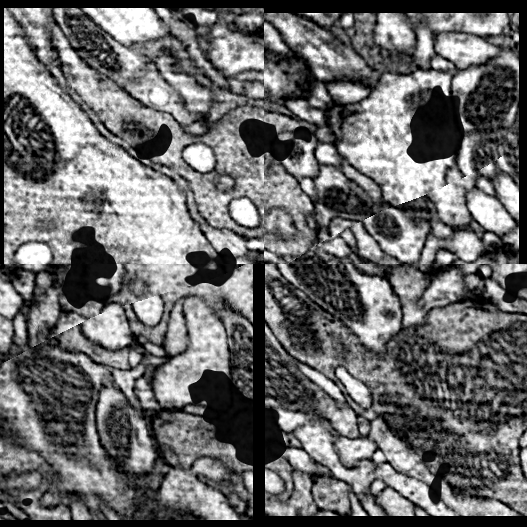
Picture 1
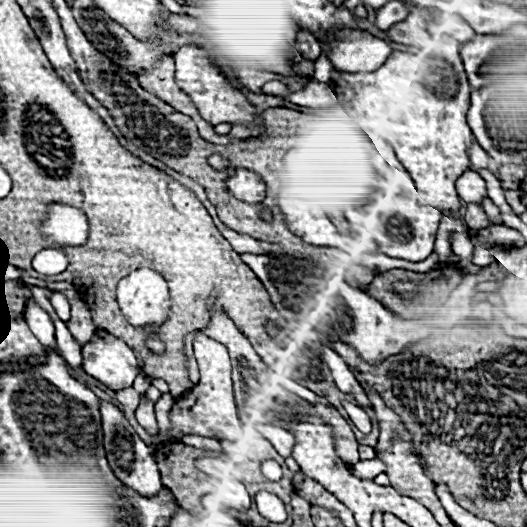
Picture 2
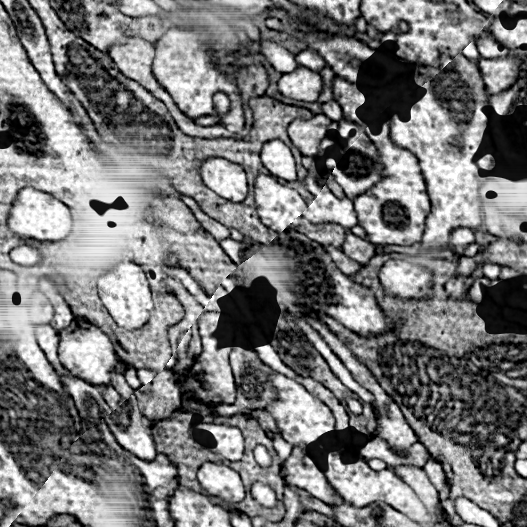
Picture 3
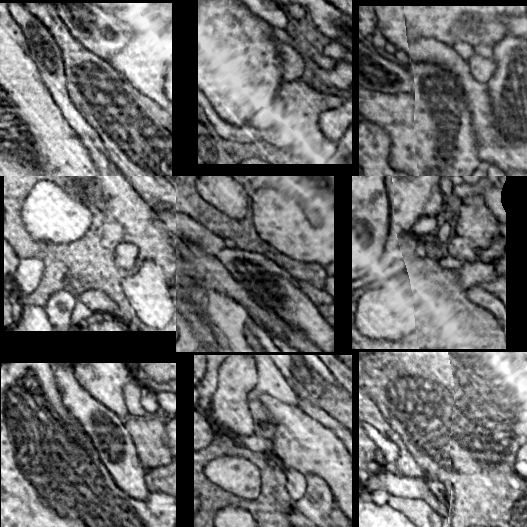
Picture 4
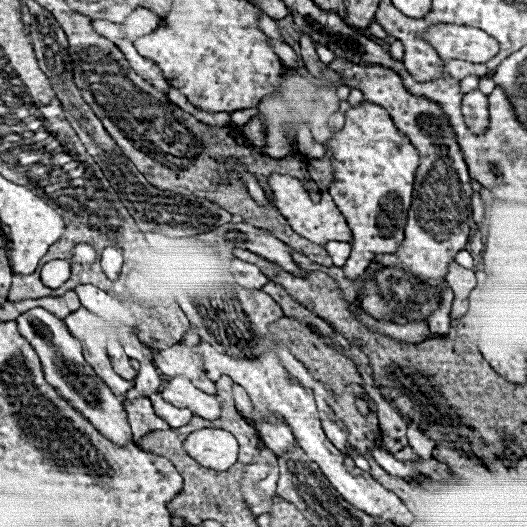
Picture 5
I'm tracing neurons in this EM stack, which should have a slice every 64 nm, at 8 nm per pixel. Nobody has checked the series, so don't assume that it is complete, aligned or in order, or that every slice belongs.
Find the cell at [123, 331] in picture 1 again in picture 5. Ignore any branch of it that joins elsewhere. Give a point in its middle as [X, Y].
[91, 332]

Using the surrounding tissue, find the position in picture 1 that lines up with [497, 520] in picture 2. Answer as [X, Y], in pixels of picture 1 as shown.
[497, 496]

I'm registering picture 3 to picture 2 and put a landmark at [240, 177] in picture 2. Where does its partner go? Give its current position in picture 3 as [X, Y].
[220, 168]

